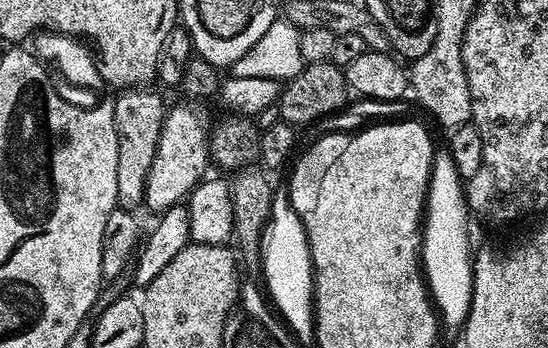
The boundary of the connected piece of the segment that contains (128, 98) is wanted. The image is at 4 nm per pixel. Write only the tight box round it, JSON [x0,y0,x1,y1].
[114,86,166,210]

